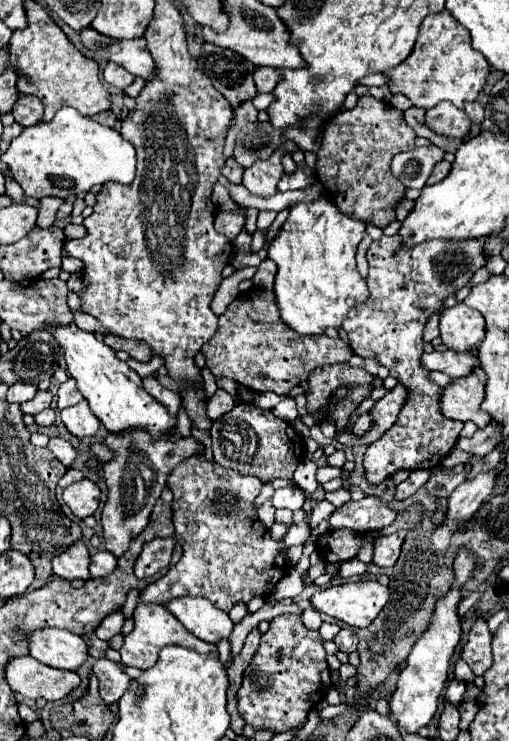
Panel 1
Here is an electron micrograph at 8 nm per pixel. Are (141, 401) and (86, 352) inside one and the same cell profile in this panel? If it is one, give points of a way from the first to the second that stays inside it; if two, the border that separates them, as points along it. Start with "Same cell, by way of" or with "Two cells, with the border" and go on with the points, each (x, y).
Same cell, by way of (104, 381), (98, 367)

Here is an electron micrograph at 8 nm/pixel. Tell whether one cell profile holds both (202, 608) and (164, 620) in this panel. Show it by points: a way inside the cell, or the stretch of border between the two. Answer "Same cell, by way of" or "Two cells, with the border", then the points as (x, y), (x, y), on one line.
Two cells, with the border (166, 606), (166, 609), (192, 635), (195, 635), (202, 641), (206, 641), (206, 643), (216, 644)

